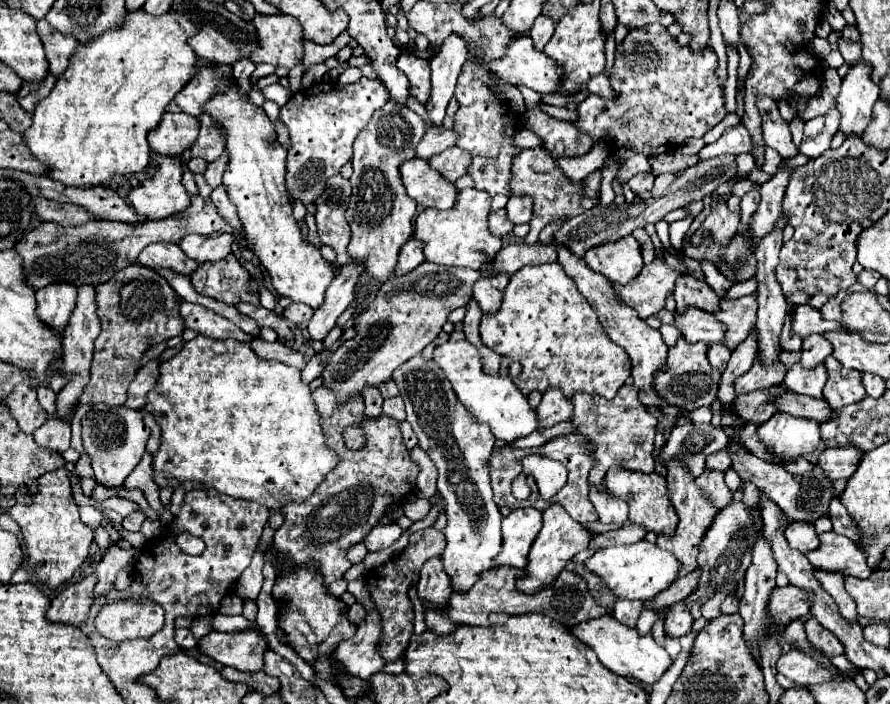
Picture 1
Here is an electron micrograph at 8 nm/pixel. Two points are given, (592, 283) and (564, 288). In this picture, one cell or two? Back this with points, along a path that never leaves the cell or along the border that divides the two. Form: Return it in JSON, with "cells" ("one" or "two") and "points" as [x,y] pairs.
{"cells":"two","points":[[556,262],[574,280],[582,296],[590,303],[590,306],[592,306],[597,317],[600,319],[605,333],[618,346],[624,348],[628,355]]}

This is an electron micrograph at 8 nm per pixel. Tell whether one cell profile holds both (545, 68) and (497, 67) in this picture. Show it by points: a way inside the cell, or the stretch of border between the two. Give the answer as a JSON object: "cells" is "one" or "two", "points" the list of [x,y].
{"cells":"one","points":[[521,69]]}

